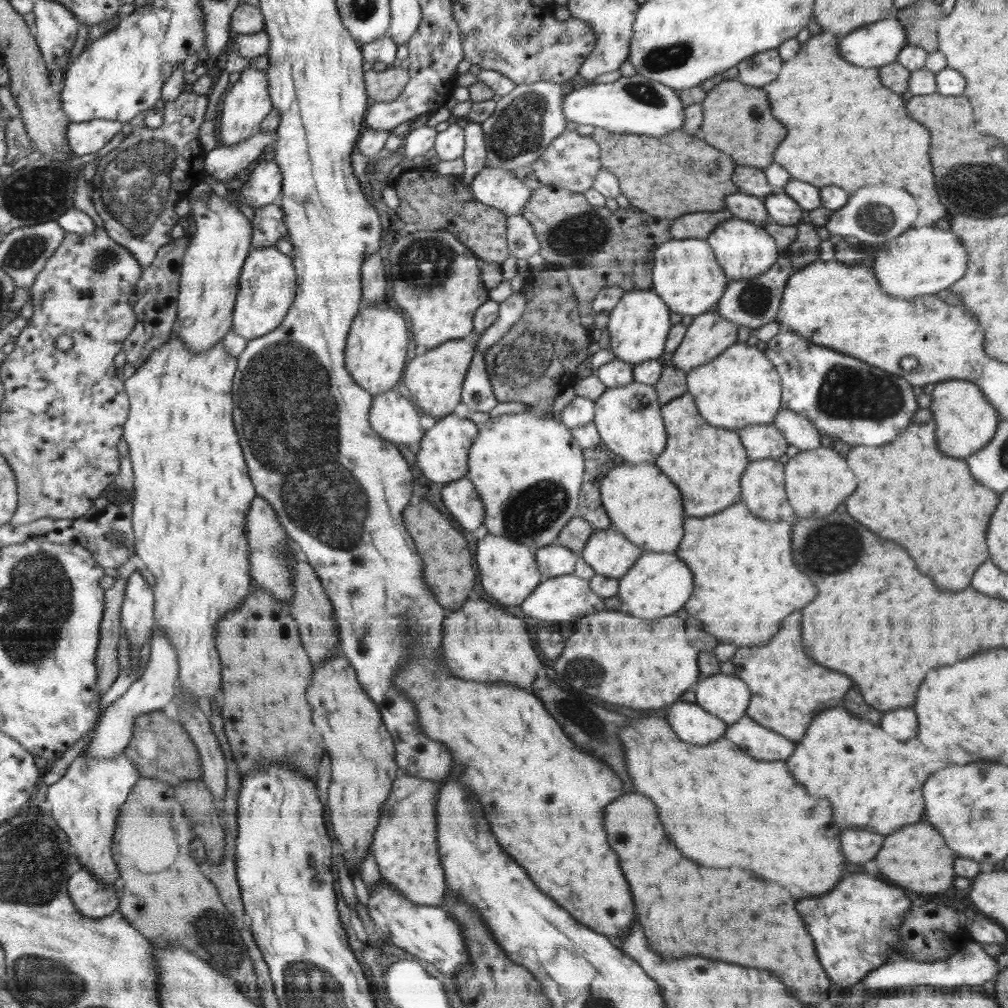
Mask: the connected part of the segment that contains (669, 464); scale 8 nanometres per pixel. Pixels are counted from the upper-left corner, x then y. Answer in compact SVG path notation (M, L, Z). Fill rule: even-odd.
M686 392L661 407L661 415L667 432L667 443L656 459L660 468L682 492L686 517L707 517L736 504L741 500L741 478L750 460L736 430L718 428L708 424L696 408L694 397Z

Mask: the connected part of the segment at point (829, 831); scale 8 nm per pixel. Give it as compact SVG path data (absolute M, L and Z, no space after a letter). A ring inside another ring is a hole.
M656 716L630 720L630 724L624 726L624 730L620 730L620 740L624 742L624 748L626 748L626 766L628 766L628 774L630 774L632 782L634 782L636 792L640 792L640 794L648 796L650 800L654 800L654 804L658 806L660 820L662 820L662 824L666 828L666 834L672 838L672 842L678 846L678 850L682 854L686 854L686 858L690 858L690 860L694 860L694 862L698 862L702 866L708 866L708 868L740 866L744 870L756 870L756 876L760 876L764 880L770 880L770 882L778 882L792 896L800 896L800 898L814 896L814 894L824 896L840 882L842 872L844 872L844 856L840 852L840 828L832 818L830 802L824 800L824 798L822 800L818 798L818 802L816 802L812 796L808 796L804 786L798 786L794 782L794 778L788 772L784 762L760 762L760 760L754 760L723 736L716 742L711 742L708 746L698 746L697 744L678 740L676 734L672 734L668 722L660 720Z

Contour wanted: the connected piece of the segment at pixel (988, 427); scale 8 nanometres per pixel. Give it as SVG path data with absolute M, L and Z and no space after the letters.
M950 379L936 383L929 409L935 422L938 448L946 456L954 456L954 458L967 459L979 452L992 440L1002 420L997 410L984 398L980 387L967 380Z

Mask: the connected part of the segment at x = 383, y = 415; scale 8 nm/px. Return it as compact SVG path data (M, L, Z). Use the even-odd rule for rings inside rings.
M398 388L374 396L370 423L379 435L397 445L414 444L424 436L416 408L398 392Z

